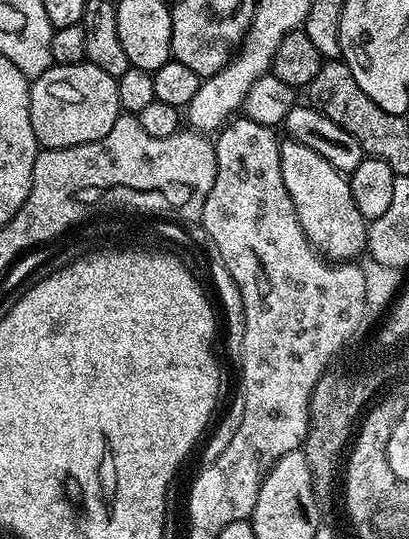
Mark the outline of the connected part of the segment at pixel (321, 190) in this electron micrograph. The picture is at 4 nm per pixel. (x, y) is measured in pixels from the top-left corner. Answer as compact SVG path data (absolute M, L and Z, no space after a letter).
M291 140L281 141L280 163L282 184L290 192L290 200L296 209L298 224L308 238L313 250L328 260L356 260L365 253L368 226L354 204L348 178L335 170L314 148Z

